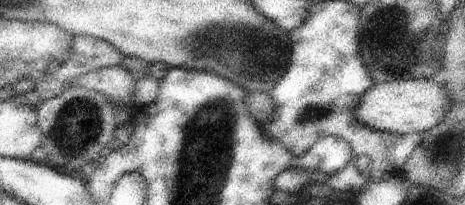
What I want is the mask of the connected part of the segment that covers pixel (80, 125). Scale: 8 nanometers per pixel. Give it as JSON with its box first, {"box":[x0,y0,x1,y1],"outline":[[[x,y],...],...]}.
{"box":[37,87,116,169],"outline":[[[67,87],[60,95],[44,100],[37,110],[38,127],[41,129],[44,143],[43,149],[50,153],[52,163],[58,163],[68,169],[82,169],[86,161],[94,159],[94,164],[109,150],[111,141],[116,138],[116,113],[114,105],[106,95],[85,87]]]}

